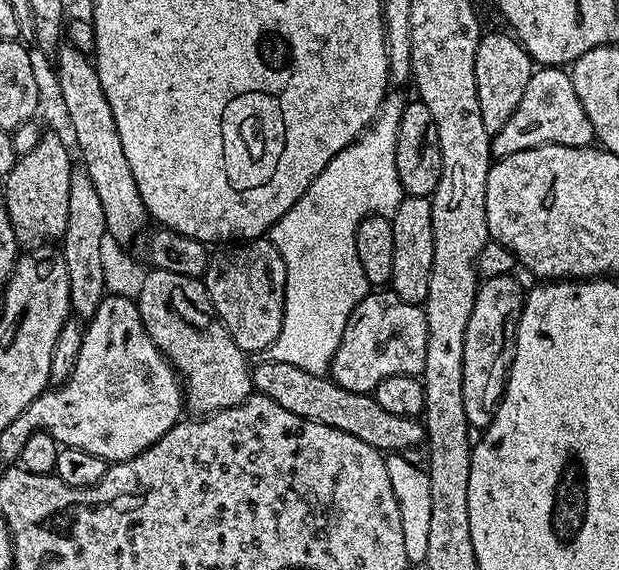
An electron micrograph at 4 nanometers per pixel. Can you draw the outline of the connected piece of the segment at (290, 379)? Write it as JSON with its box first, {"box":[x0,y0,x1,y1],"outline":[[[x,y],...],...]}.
{"box":[251,360,425,452],"outline":[[[263,360],[263,363],[254,365],[251,380],[256,393],[265,395],[293,415],[348,432],[380,452],[408,452],[414,446],[424,445],[425,427],[419,418],[388,412],[386,408],[381,408],[381,404],[377,404],[371,394],[349,392],[330,377],[305,372],[293,364]]]}

